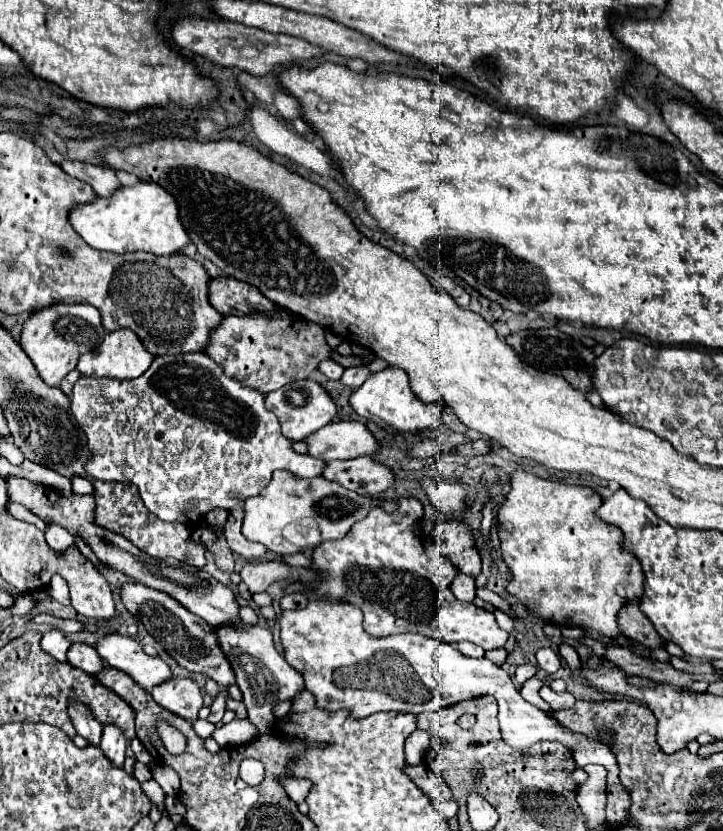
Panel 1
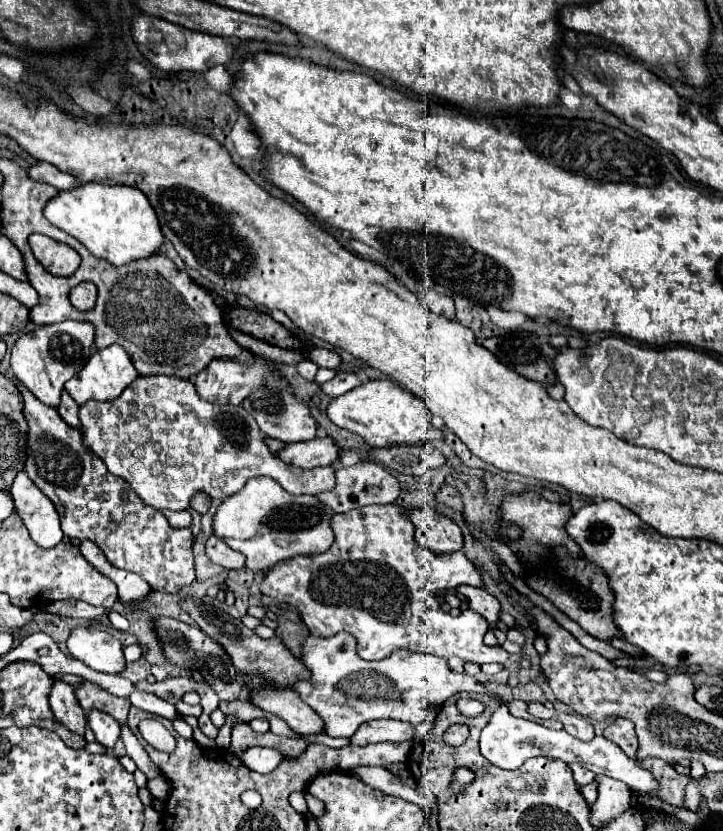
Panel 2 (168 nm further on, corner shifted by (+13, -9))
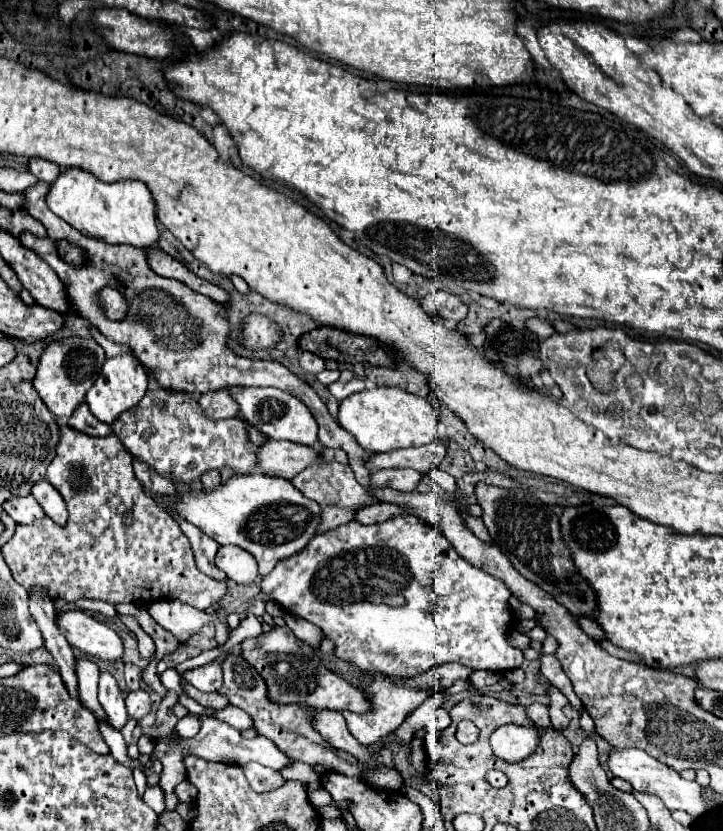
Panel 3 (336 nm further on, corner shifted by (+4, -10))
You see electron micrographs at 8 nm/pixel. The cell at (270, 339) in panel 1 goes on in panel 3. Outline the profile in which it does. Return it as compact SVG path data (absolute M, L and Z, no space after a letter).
M232 388L210 390L210 392L200 396L198 404L202 404L202 410L212 420L222 420L222 418L228 418L228 416L238 416L238 410L240 410L238 404L232 398Z

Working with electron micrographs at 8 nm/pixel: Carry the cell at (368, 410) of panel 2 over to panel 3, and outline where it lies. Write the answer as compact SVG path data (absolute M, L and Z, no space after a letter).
M374 386L348 396L340 402L338 422L348 430L356 442L368 452L388 452L396 448L424 446L438 440L436 434L436 412L432 404L416 394L410 394L394 386Z

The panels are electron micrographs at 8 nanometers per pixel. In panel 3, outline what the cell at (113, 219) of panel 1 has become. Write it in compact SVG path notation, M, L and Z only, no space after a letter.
M68 168L68 170L62 170L58 180L50 186L50 192L46 196L46 204L56 216L66 220L78 232L92 236L92 238L100 238L106 244L128 244L128 246L146 250L146 248L154 248L160 238L160 222L158 222L156 202L150 194L148 186L142 184L140 180L120 180L120 182L106 184L106 182L96 180L92 174L88 174L84 170Z

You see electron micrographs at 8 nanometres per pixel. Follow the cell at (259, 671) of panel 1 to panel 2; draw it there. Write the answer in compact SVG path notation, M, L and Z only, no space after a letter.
M261 687L255 691L251 701L255 707L261 707L281 717L297 733L303 735L325 733L325 723L321 723L321 717L307 703L303 703L293 689Z

